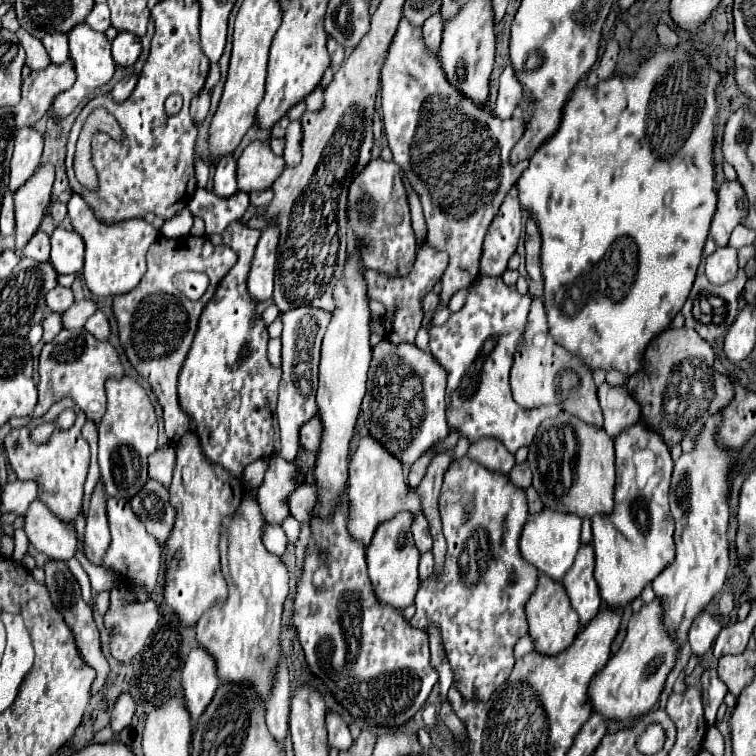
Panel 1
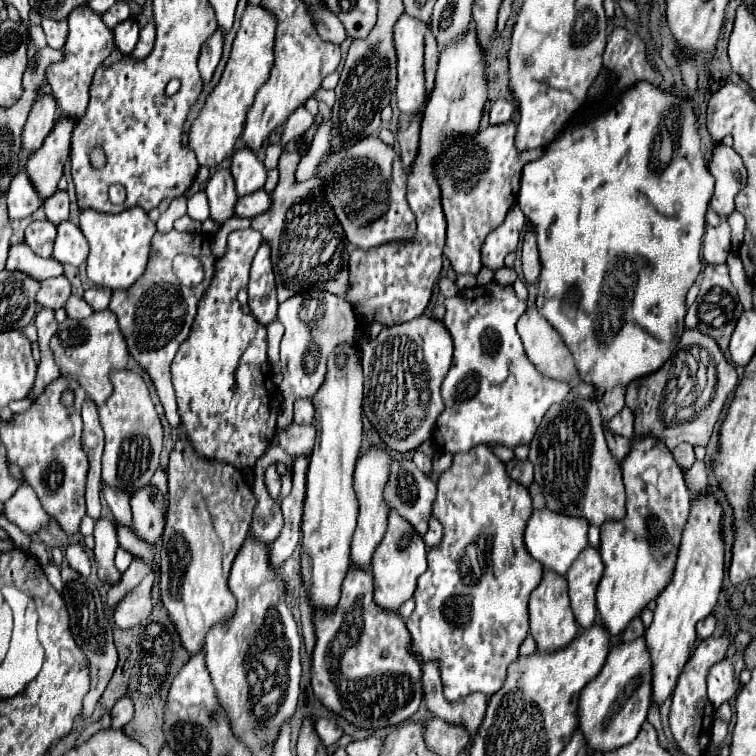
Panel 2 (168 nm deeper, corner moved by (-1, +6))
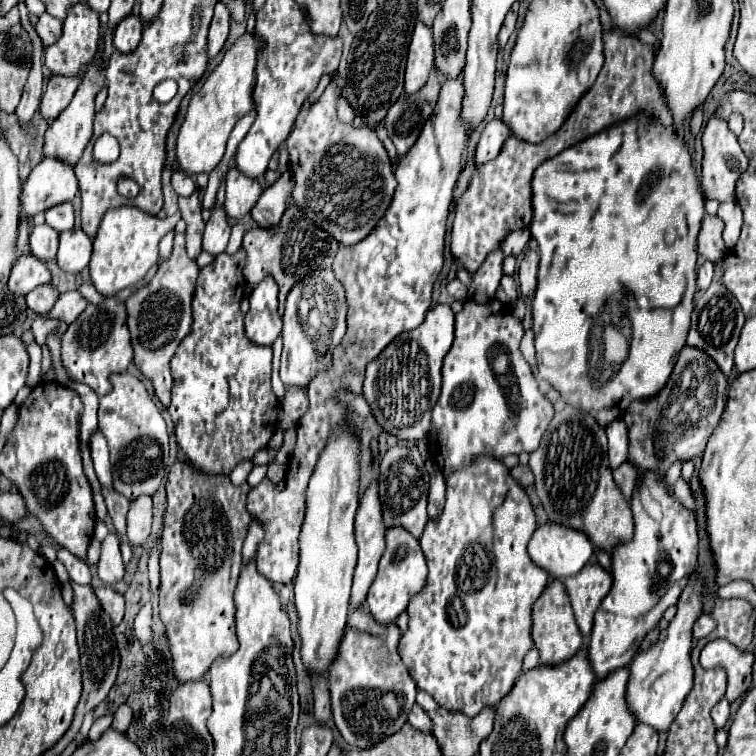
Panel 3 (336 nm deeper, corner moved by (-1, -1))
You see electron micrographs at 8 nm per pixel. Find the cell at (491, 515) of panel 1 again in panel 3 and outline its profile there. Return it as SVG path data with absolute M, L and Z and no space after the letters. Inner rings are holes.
M478 455L478 459L474 459L468 467L462 467L462 469L458 469L458 471L454 471L454 473L450 473L446 477L446 505L444 505L444 511L442 511L442 515L436 521L430 521L426 525L426 531L424 531L424 535L420 539L422 551L424 551L426 561L428 561L428 579L426 579L424 589L410 601L410 605L406 609L408 615L410 615L410 621L408 621L408 631L400 639L398 651L400 651L400 657L402 657L404 665L410 671L410 677L416 681L416 685L420 689L424 689L426 693L430 693L448 711L460 711L460 713L472 717L482 707L496 705L510 691L510 687L514 685L514 679L522 671L522 659L528 653L528 649L532 647L532 635L530 635L532 619L530 619L530 611L532 611L534 601L542 595L542 591L544 591L544 587L548 583L548 573L544 569L540 569L538 565L534 565L532 559L526 553L526 545L528 545L534 529L536 529L536 519L534 519L534 511L532 511L530 499L528 499L524 487L514 483L514 479L510 479L510 473L502 465L502 461L498 461L498 459L490 457L490 455ZM498 491L504 493L502 495L504 499L498 501L496 505L492 505L492 493L498 493Z

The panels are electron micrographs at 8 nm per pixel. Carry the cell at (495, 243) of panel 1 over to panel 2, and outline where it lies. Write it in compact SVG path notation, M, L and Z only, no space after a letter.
M518 206L510 210L502 226L488 234L484 248L482 248L482 266L490 270L498 270L504 266L504 258L508 252L514 252L520 240L520 230L526 224L526 216Z

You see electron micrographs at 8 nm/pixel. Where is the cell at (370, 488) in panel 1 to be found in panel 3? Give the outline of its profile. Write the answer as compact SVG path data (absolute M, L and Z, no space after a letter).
M372 481L360 499L356 513L356 543L358 543L358 565L354 571L354 585L350 607L358 607L366 601L370 583L374 581L378 561L384 551L386 525L382 523L382 505L378 499L378 483Z

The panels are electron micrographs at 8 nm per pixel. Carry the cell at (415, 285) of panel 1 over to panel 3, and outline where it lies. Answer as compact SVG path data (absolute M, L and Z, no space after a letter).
M462 77L456 79L444 79L438 103L434 107L434 113L422 127L422 133L418 141L414 143L412 151L406 153L398 165L396 165L396 193L392 199L390 209L382 217L382 223L362 241L356 243L354 247L340 247L336 259L334 259L334 273L336 279L342 283L346 291L346 303L348 303L348 331L340 343L340 347L334 349L334 363L332 369L326 375L318 375L308 387L308 399L310 399L310 409L308 413L300 419L298 423L298 441L296 449L290 457L288 463L288 475L284 479L284 487L276 487L274 483L260 483L254 487L248 495L248 511L252 517L256 517L264 529L266 537L258 547L256 563L258 571L272 583L290 583L296 575L298 567L298 533L302 527L304 519L304 499L306 499L306 487L308 479L314 471L314 465L318 461L318 455L326 443L326 437L334 425L340 425L344 419L348 419L352 413L346 405L336 403L332 397L340 387L348 387L354 393L360 393L362 387L362 373L366 363L370 359L376 359L380 351L402 331L412 331L418 327L426 311L430 309L432 303L432 287L442 271L442 255L444 255L444 235L446 235L446 221L450 213L450 203L452 203L452 191L456 185L458 175L462 173L464 167L464 151L468 145L468 135L470 135L470 123L460 115L462 113L462 99L464 99L464 85Z

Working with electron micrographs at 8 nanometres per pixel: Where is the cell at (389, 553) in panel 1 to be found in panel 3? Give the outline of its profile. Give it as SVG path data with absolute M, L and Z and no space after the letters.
M390 527L386 531L386 551L378 563L378 573L370 585L368 599L366 599L372 617L378 623L394 623L396 617L402 611L406 611L410 599L422 591L426 575L428 575L426 559L418 539L414 539L414 535L410 535L404 527Z

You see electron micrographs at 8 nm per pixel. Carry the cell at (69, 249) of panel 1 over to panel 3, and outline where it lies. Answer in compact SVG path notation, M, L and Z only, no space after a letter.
M80 229L60 233L60 247L58 247L58 265L68 273L80 273L88 267L92 255L92 239Z

